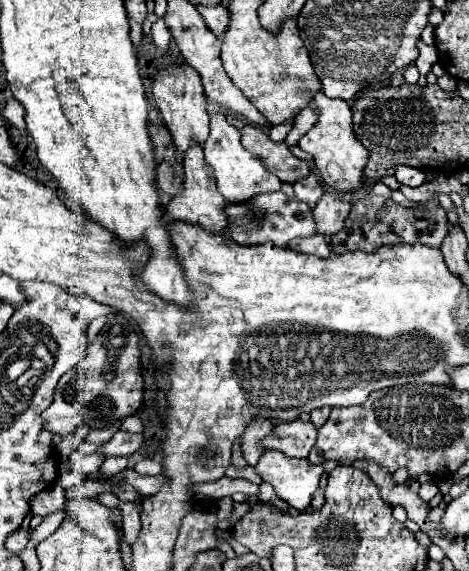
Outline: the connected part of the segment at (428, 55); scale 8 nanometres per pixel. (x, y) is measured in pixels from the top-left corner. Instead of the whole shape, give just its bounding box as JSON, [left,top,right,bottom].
[414,38,438,76]

